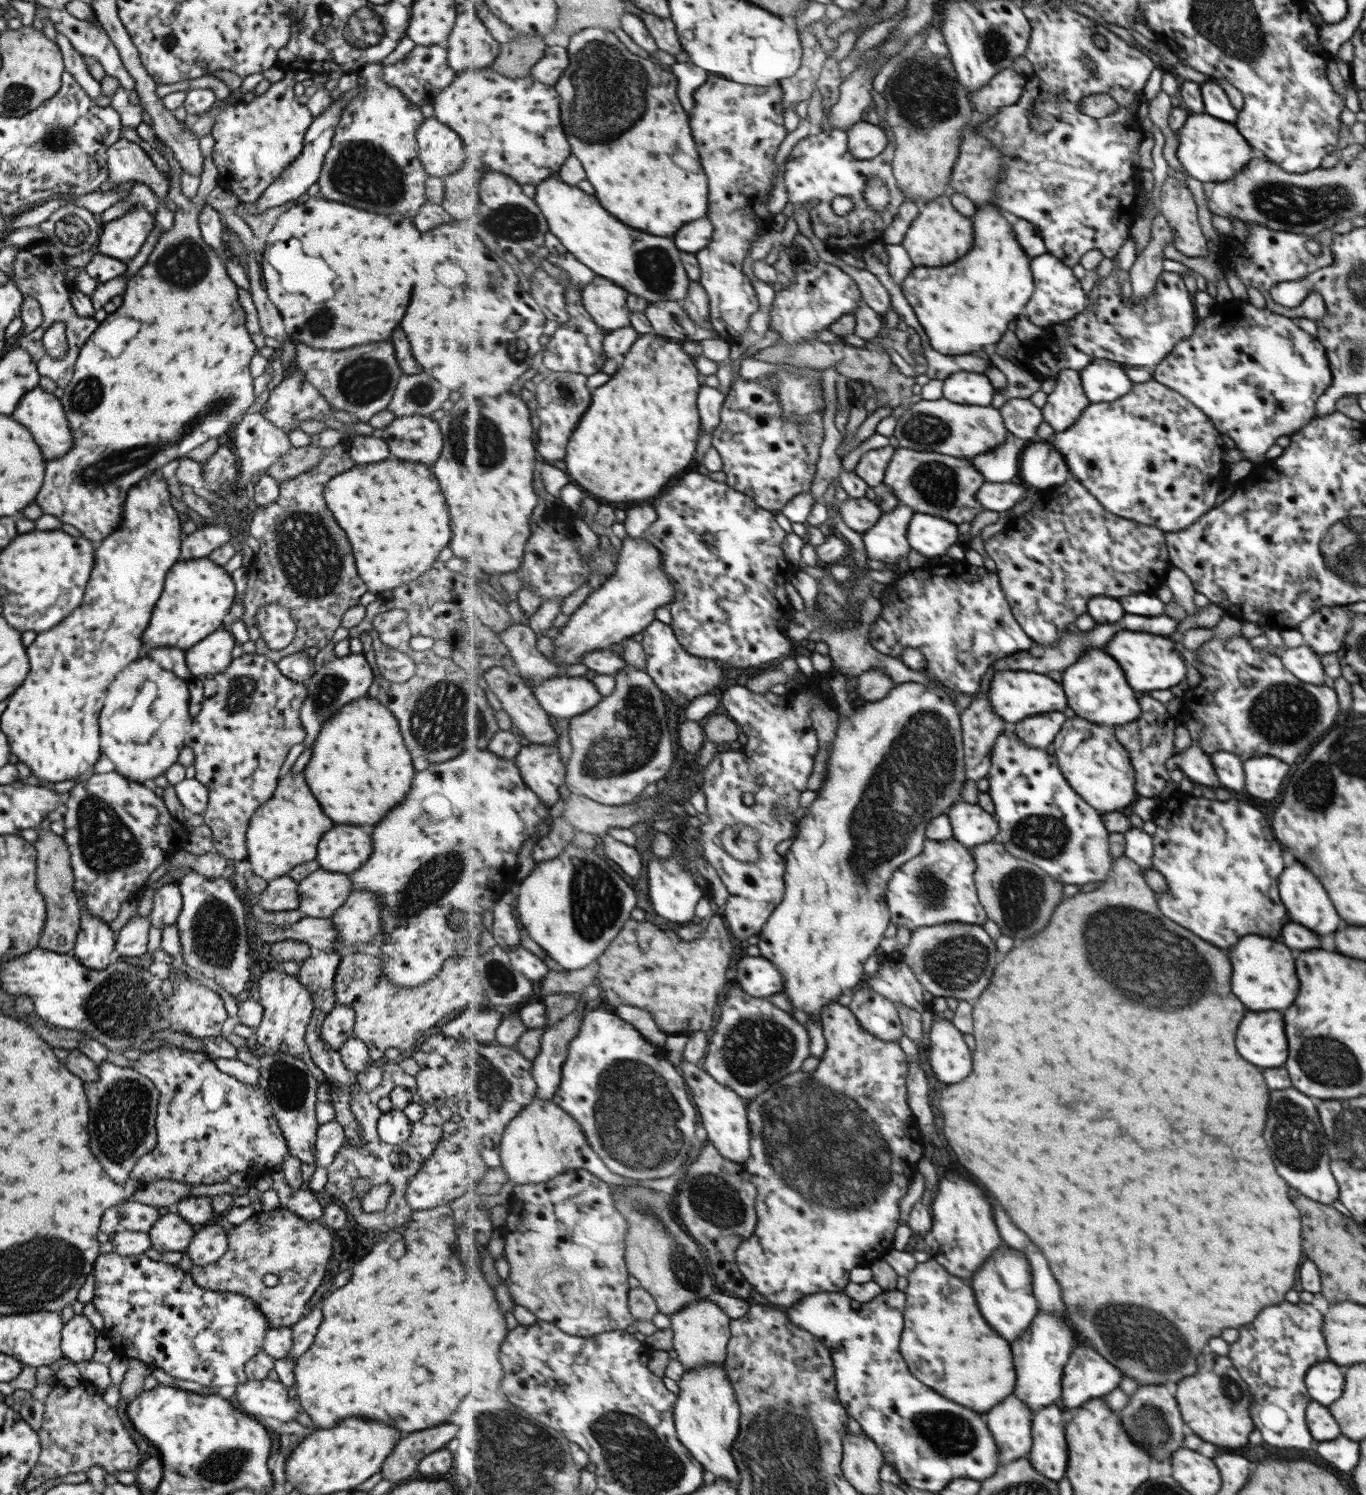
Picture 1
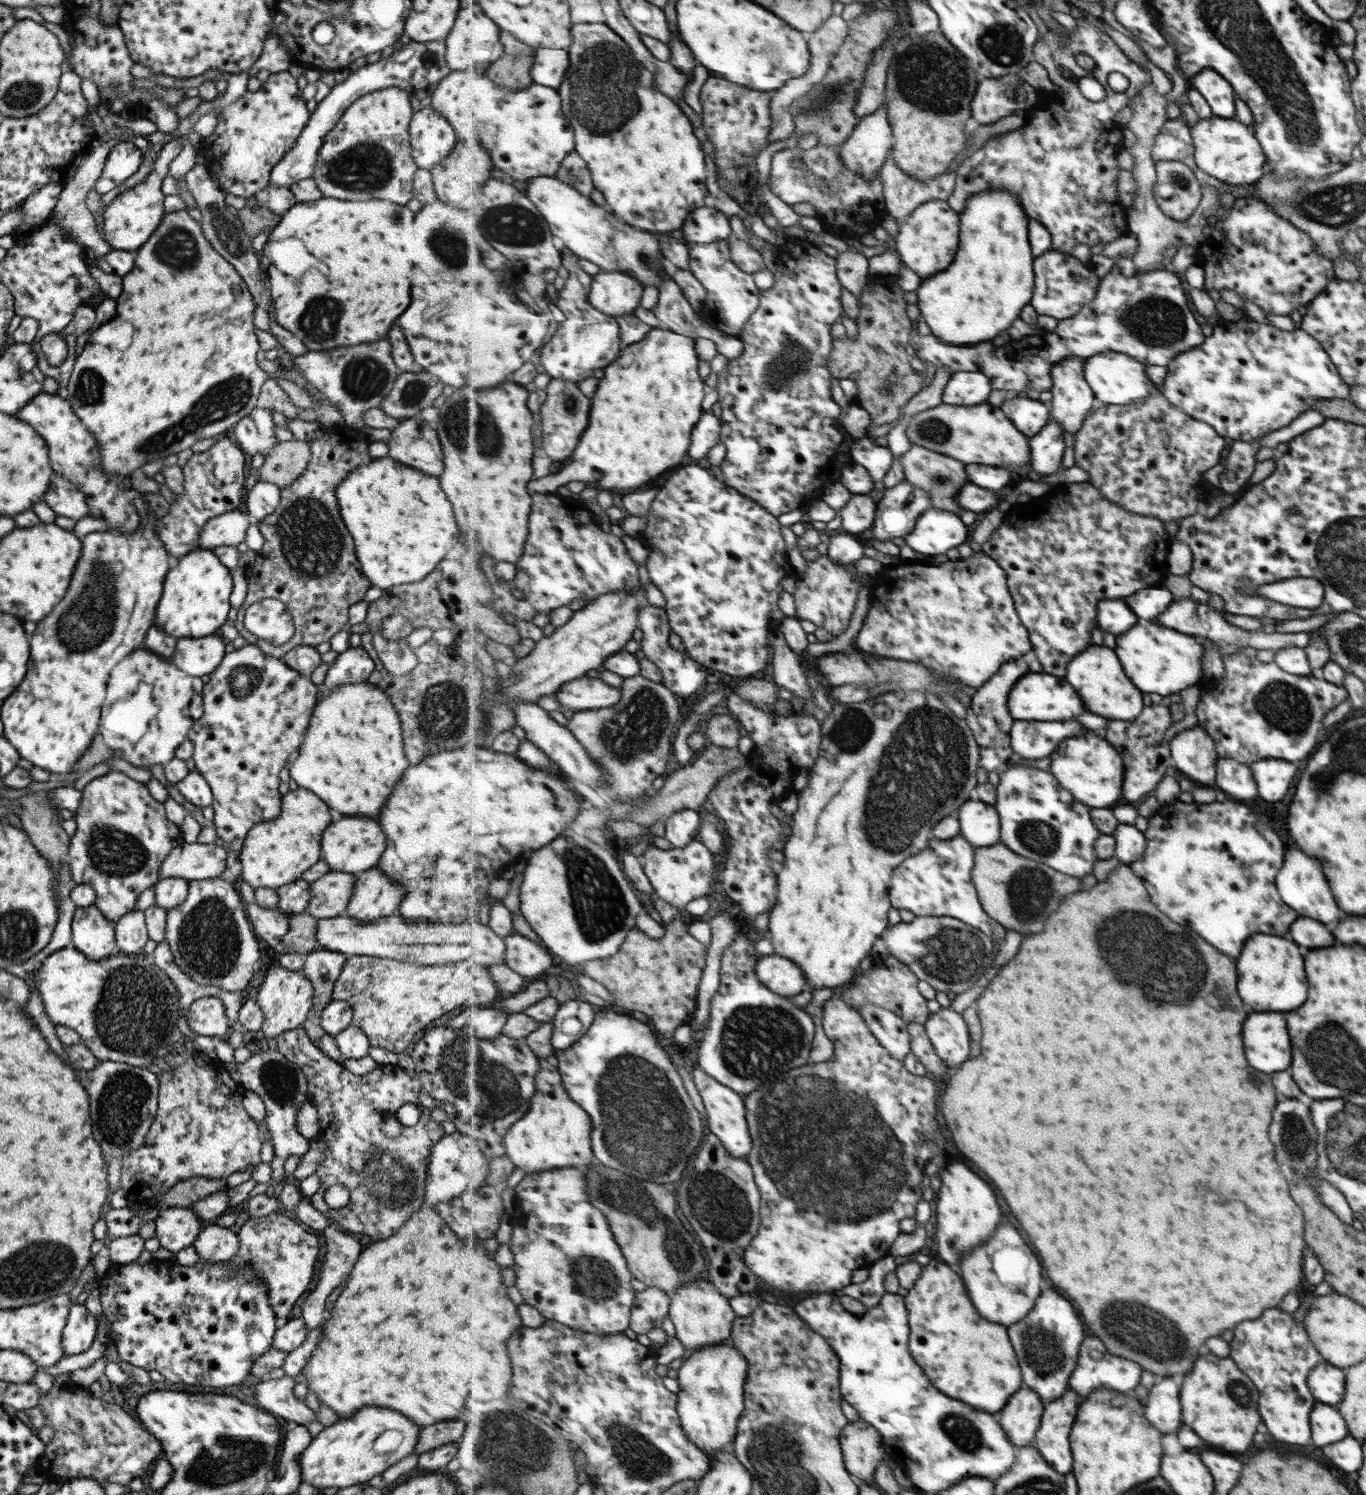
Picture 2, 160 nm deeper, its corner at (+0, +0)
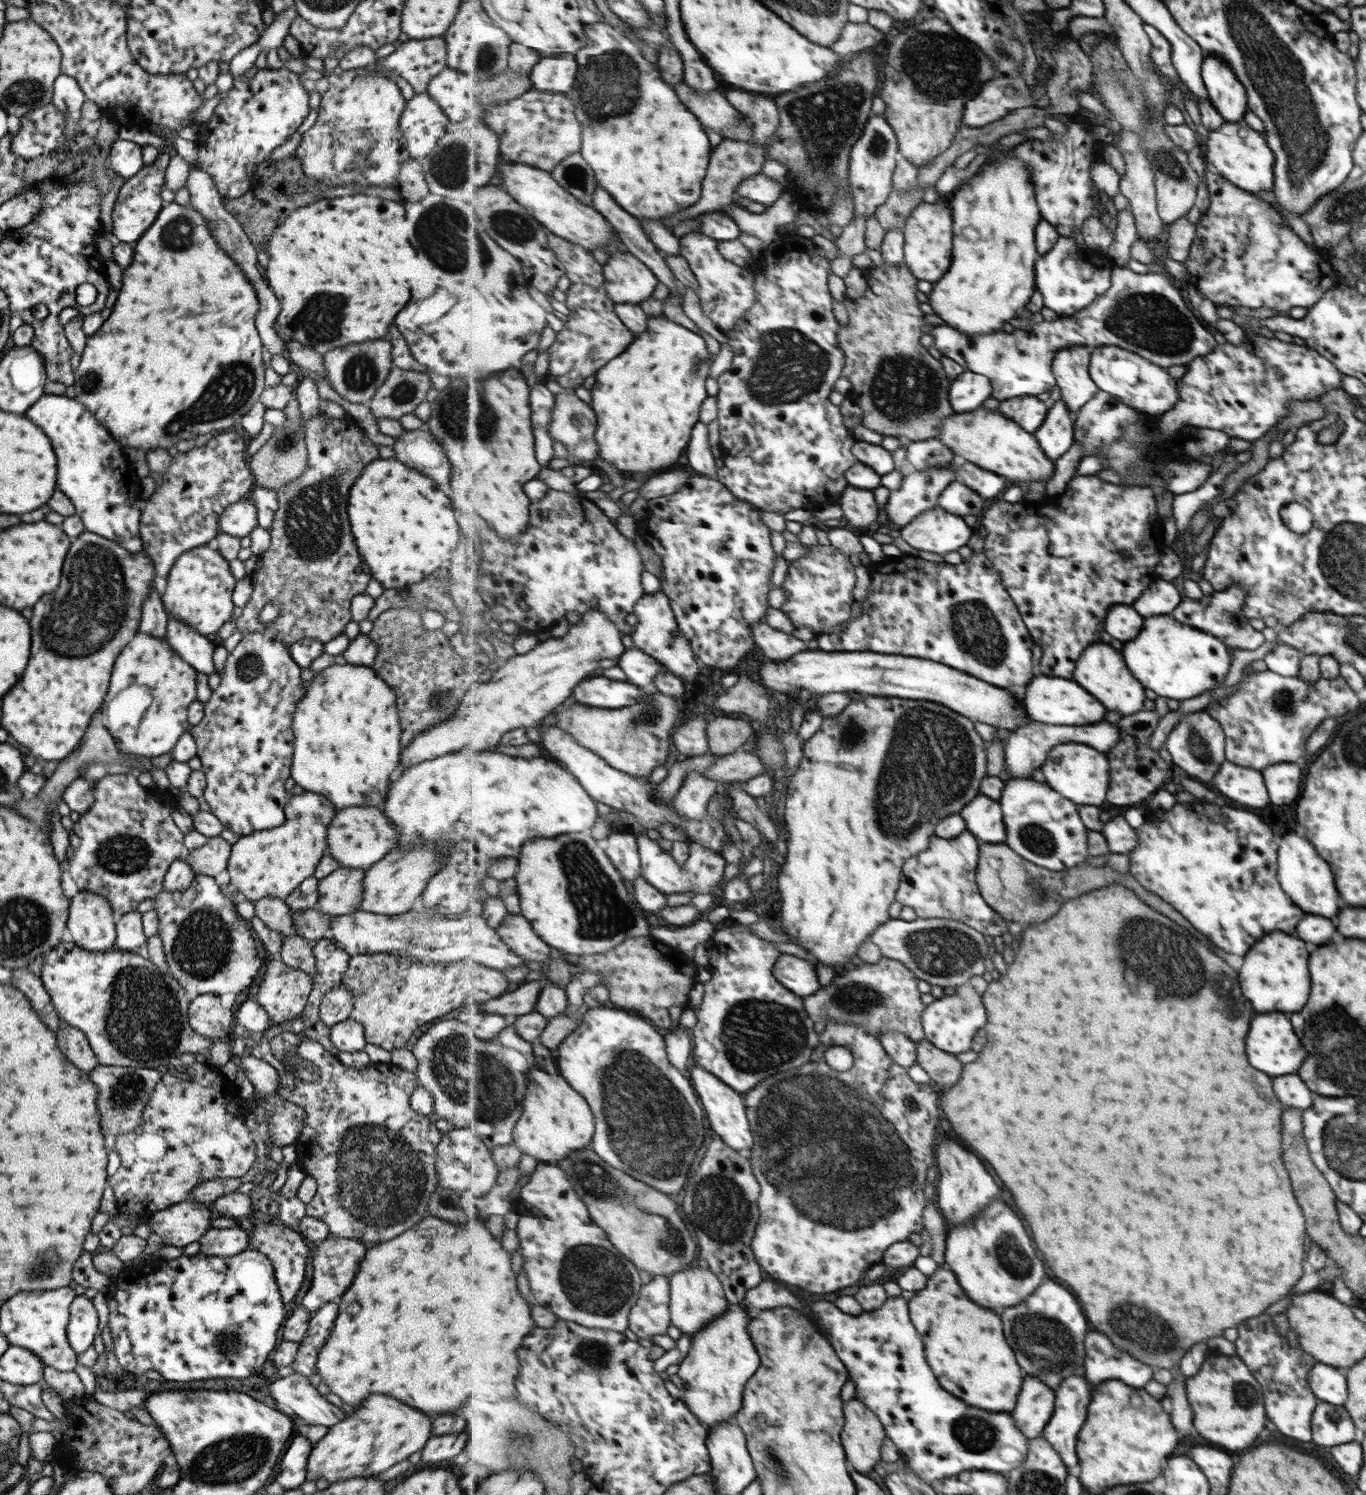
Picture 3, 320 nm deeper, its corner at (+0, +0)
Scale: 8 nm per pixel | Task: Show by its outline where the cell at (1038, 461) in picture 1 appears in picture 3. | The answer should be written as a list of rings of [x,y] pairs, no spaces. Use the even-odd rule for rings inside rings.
[[[1062,398],[1050,403],[1046,422],[1036,435],[1051,460],[1057,462],[1074,445],[1075,421],[1072,410]]]

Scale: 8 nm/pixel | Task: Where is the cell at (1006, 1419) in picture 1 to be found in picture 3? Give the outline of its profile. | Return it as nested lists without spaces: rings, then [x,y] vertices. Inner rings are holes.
[[[1027,1376],[1027,1382],[1023,1386],[1023,1394],[1019,1396],[1019,1406],[1011,1414],[1015,1417],[1019,1430],[1029,1440],[1039,1438],[1046,1430],[1045,1424],[1049,1424],[1056,1408],[1056,1390],[1036,1376]]]

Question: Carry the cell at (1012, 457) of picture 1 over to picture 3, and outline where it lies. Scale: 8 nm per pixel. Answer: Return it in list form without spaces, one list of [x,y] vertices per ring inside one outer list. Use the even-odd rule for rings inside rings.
[[[967,460],[960,461],[957,465],[959,479],[981,494],[983,499],[994,501],[999,499],[1001,494],[1008,488],[1008,481],[999,474],[984,470],[980,466]]]

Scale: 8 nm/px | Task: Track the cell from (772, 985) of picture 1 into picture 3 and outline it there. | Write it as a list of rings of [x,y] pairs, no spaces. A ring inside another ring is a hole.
[[[782,954],[774,967],[774,976],[793,994],[811,997],[821,989],[816,965],[791,954]]]

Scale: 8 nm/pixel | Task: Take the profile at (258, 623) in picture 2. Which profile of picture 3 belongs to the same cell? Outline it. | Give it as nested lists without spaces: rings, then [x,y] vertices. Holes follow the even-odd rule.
[[[267,602],[259,613],[257,613],[257,625],[261,625],[262,629],[258,627],[250,633],[244,634],[237,645],[228,653],[223,664],[223,669],[217,671],[220,678],[219,684],[214,690],[211,690],[211,695],[204,704],[205,713],[202,719],[195,725],[189,728],[190,735],[193,737],[196,745],[196,754],[201,763],[201,772],[207,780],[202,798],[209,806],[209,812],[212,812],[217,820],[222,824],[225,830],[232,830],[239,836],[247,836],[253,834],[258,830],[275,828],[279,826],[284,819],[283,807],[287,802],[287,795],[285,795],[285,779],[290,776],[290,764],[292,759],[292,749],[294,746],[294,736],[291,728],[292,714],[295,710],[295,705],[305,692],[305,683],[300,682],[299,671],[300,666],[297,666],[290,657],[288,646],[279,638],[276,637],[272,625],[274,620],[279,617],[279,604],[277,602]]]

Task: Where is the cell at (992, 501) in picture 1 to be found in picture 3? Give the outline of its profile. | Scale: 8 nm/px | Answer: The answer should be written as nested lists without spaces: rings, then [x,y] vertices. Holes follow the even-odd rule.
[[[960,479],[953,482],[939,498],[939,506],[961,517],[983,517],[983,512],[989,508],[990,502],[973,489],[969,489]]]

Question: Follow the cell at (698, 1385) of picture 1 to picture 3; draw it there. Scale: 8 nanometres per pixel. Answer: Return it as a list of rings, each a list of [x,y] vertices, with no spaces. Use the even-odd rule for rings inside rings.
[[[742,1303],[732,1304],[731,1310],[694,1334],[688,1357],[679,1365],[677,1374],[685,1383],[686,1405],[710,1432],[727,1421],[736,1421],[746,1386],[762,1365],[749,1330],[752,1317]]]

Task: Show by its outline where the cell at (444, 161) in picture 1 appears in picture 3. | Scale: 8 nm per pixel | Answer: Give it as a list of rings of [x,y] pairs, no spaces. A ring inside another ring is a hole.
[[[426,91],[413,94],[405,101],[399,119],[399,129],[405,140],[405,148],[411,159],[418,160],[432,150],[435,141],[443,136],[447,128],[448,118],[437,106],[437,103],[426,93]]]

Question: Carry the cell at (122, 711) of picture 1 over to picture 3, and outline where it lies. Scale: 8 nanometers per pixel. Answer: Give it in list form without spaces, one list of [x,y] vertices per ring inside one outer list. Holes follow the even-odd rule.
[[[135,634],[135,638],[131,638],[131,642],[129,642],[129,644],[127,644],[127,646],[123,646],[123,650],[121,650],[121,652],[119,652],[119,654],[117,654],[117,658],[115,658],[115,664],[113,664],[113,670],[111,670],[111,678],[109,678],[109,688],[107,688],[107,694],[105,694],[105,698],[103,698],[103,704],[101,704],[101,714],[103,714],[103,716],[105,716],[105,722],[103,722],[103,726],[105,726],[105,728],[107,728],[107,730],[109,730],[109,734],[111,734],[111,736],[113,736],[113,740],[115,740],[115,747],[117,748],[117,750],[121,753],[127,753],[127,754],[134,754],[139,756],[144,756],[145,758],[151,758],[151,757],[158,757],[160,754],[165,754],[167,752],[171,752],[171,750],[173,749],[173,746],[175,746],[176,744],[176,740],[179,738],[179,735],[182,732],[188,731],[189,728],[191,727],[190,724],[187,722],[186,719],[186,710],[187,707],[191,704],[191,702],[195,701],[195,676],[196,676],[196,670],[192,669],[191,666],[189,666],[184,660],[181,660],[178,657],[178,654],[175,651],[171,650],[171,647],[168,645],[168,642],[166,640],[160,639],[160,638],[149,638],[149,636],[147,636],[147,634]],[[139,686],[145,686],[145,688],[147,688],[147,690],[151,690],[151,694],[147,694],[147,696],[149,696],[149,698],[147,698],[147,704],[149,704],[149,706],[147,706],[147,708],[145,708],[145,710],[143,710],[143,712],[141,712],[141,716],[139,716],[139,718],[137,718],[137,710],[131,710],[131,708],[133,708],[133,706],[137,706],[137,692],[139,692]]]

